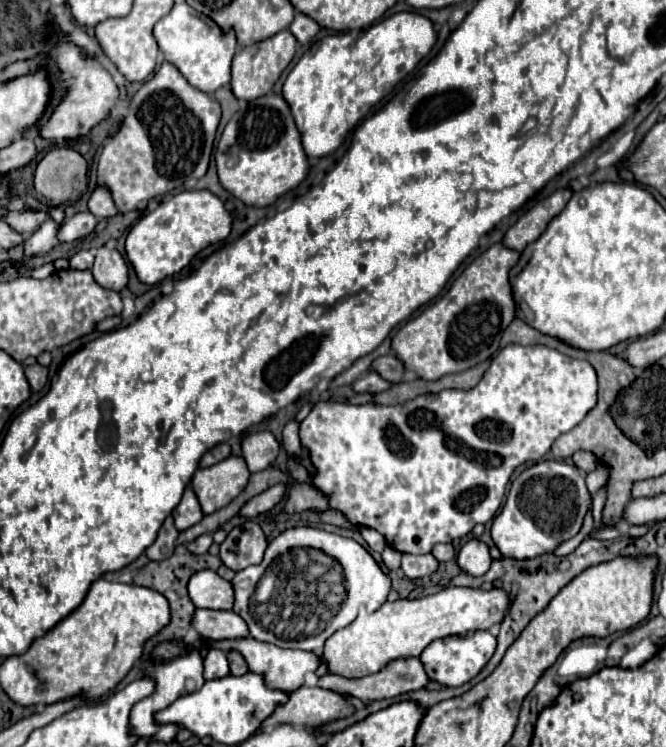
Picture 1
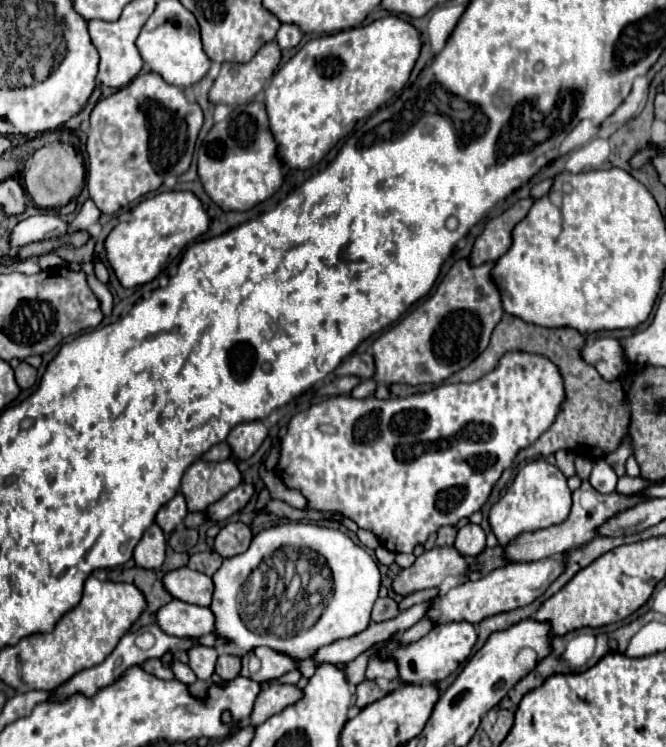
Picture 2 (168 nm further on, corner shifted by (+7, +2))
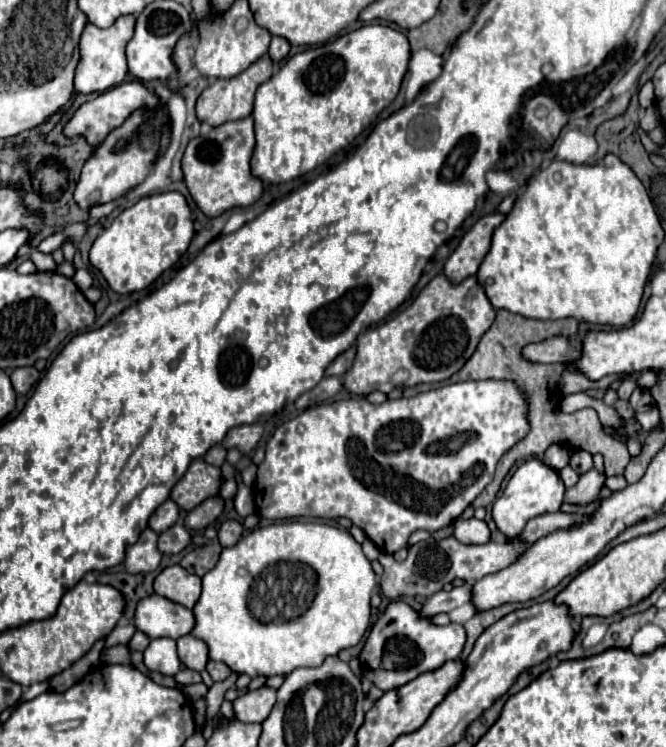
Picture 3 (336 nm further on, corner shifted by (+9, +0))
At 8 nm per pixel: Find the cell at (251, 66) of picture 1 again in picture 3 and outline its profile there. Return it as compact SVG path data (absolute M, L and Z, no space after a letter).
M268 55L260 57L256 63L252 63L244 73L232 77L232 79L216 79L214 85L206 87L196 103L196 117L200 123L208 123L210 127L220 127L228 121L244 119L252 113L254 93L256 89L272 77L272 59Z

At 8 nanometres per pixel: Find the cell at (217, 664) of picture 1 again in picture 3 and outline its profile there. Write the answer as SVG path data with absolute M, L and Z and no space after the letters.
M184 635L176 641L178 645L178 659L188 667L188 669L194 669L194 671L202 671L208 663L208 649L206 645L192 637L192 635Z

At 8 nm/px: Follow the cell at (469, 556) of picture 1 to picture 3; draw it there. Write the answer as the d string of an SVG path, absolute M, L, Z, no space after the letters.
M472 517L472 519L458 519L454 523L454 537L460 543L488 543L490 541L490 529L484 521Z

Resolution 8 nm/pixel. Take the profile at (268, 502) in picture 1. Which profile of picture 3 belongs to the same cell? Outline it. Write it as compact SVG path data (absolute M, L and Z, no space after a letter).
M218 495L202 501L198 507L194 507L194 511L190 511L186 515L184 527L188 531L202 531L202 529L206 529L210 523L214 523L218 519L218 515L222 513L222 507L224 507L224 501Z

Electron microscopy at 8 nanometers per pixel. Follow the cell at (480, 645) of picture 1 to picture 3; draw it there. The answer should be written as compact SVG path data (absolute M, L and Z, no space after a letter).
M390 601L388 607L378 615L378 621L372 625L370 635L364 643L364 649L360 653L360 669L362 669L362 677L366 681L370 681L372 685L380 687L382 691L390 691L396 689L408 681L412 681L414 677L426 673L426 671L434 671L438 667L442 667L446 661L458 659L462 653L466 641L466 631L462 625L458 623L450 623L446 627L434 625L430 619L422 617L416 609L412 609L406 601Z

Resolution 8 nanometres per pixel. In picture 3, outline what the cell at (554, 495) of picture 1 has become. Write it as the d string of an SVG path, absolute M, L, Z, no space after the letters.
M530 459L530 461L524 461L516 471L514 475L510 477L506 489L502 491L500 499L496 499L494 503L494 509L492 509L492 517L498 525L498 529L506 535L506 537L514 537L518 535L524 525L532 519L532 517L538 517L538 515L544 515L544 513L554 513L560 509L562 505L562 499L564 499L564 483L558 475L556 469L544 465L540 459Z

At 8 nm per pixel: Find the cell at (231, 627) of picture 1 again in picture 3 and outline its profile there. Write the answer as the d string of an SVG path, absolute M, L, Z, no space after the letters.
M150 595L138 601L134 625L138 631L148 635L150 639L158 639L158 637L178 639L192 631L194 615L190 609L166 597Z

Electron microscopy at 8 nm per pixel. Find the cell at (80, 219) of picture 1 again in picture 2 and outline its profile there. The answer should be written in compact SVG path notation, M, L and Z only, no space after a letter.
M40 213L34 217L28 217L24 221L20 221L14 229L12 229L12 247L22 247L34 241L44 241L44 239L52 239L56 235L62 235L66 231L70 231L72 225L70 221L62 221L58 215L52 213Z

